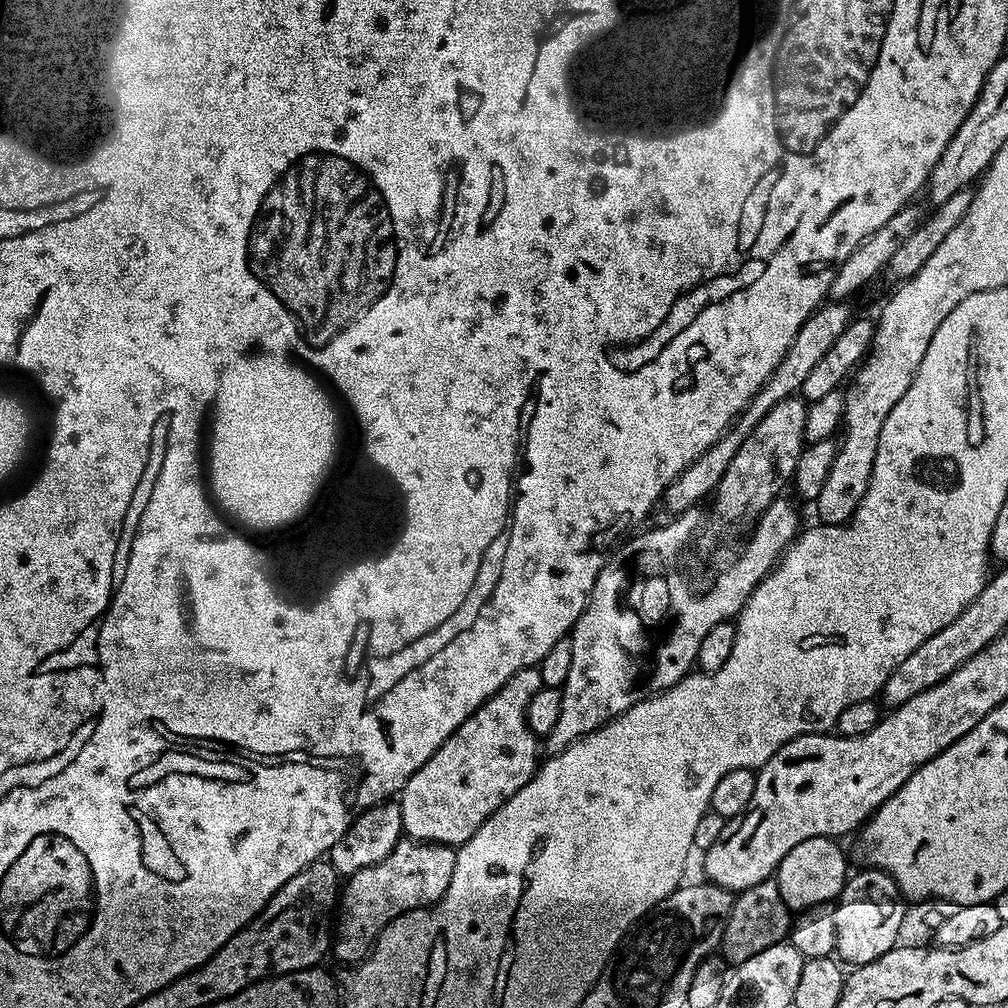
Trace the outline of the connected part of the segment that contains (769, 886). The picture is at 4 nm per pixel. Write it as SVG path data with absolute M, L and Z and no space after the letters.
M769 878L758 882L758 886L750 886L733 899L730 918L724 927L724 938L718 949L719 955L732 966L746 962L746 958L762 954L766 946L781 943L787 937L793 919L793 913L782 898L775 879Z

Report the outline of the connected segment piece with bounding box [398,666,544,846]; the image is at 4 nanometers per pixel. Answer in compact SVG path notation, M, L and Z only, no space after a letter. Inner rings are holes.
M533 666L523 668L514 673L497 692L488 699L485 704L478 710L474 710L474 714L470 714L466 718L466 722L462 722L462 726L458 726L458 730L454 730L454 734L450 734L450 738L446 738L446 742L442 742L442 746L438 751L425 762L415 774L410 777L403 788L398 793L398 803L402 810L402 822L404 823L404 832L411 839L425 840L428 844L447 844L449 846L459 846L465 844L466 841L479 830L482 822L486 822L506 801L514 795L522 786L526 786L526 782L530 782L530 778L536 772L538 767L538 759L536 760L536 748L538 752L538 738L530 730L530 726L526 722L526 706L530 706L530 698L534 698L534 694L538 694L538 690L544 687L542 682L542 674L539 667Z

